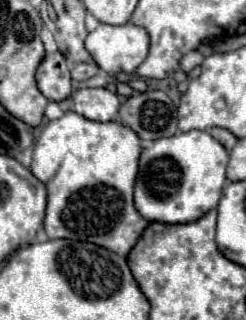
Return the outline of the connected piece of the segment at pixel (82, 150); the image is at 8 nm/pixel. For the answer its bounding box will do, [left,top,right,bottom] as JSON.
[31,111,149,257]

